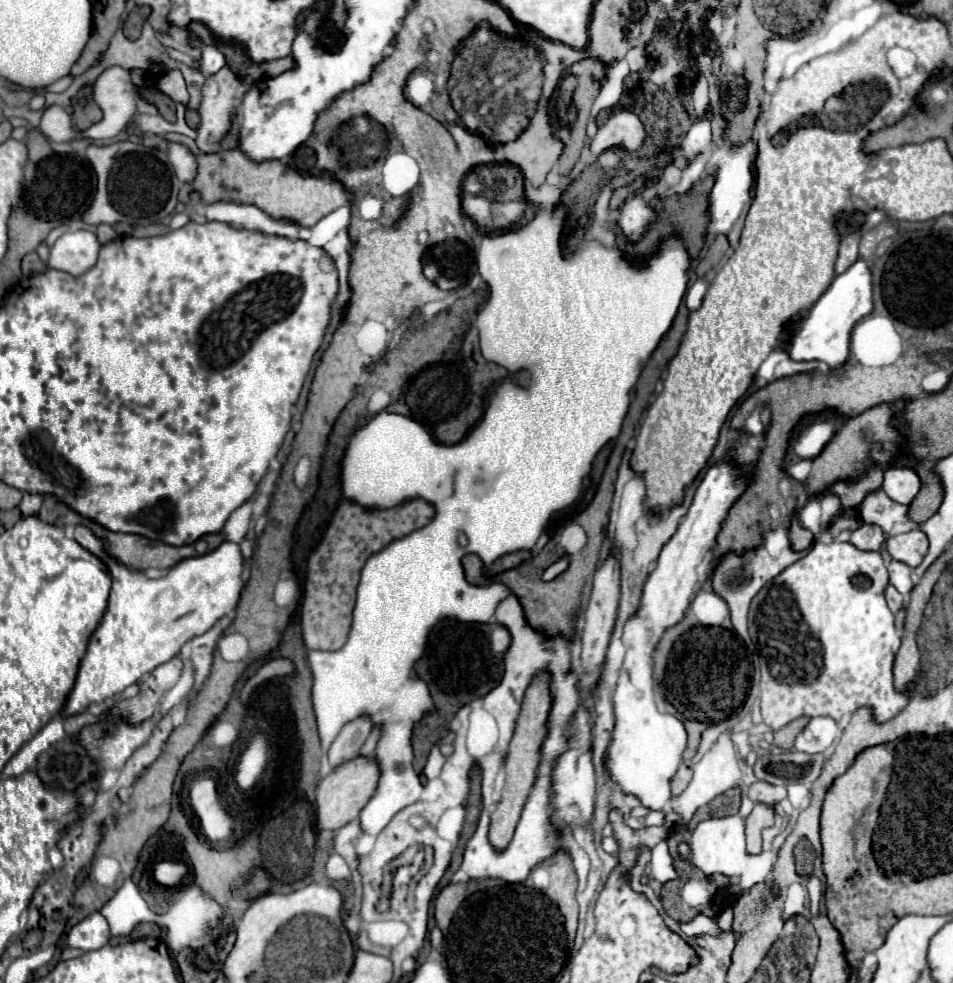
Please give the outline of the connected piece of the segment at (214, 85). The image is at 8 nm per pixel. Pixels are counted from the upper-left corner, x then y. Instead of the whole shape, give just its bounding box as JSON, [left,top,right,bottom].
[195,66,243,152]

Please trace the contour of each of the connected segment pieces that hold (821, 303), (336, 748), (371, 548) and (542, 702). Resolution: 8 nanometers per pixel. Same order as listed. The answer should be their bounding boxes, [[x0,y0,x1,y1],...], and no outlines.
[[789,258,873,368],[329,716,373,768],[301,500,433,650],[489,672,551,850]]

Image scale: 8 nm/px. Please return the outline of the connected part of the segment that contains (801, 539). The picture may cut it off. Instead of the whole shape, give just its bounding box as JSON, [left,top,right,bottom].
[791,518,813,550]

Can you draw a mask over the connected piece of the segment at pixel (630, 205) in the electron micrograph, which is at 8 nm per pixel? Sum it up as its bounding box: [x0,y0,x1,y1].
[619,198,655,242]

